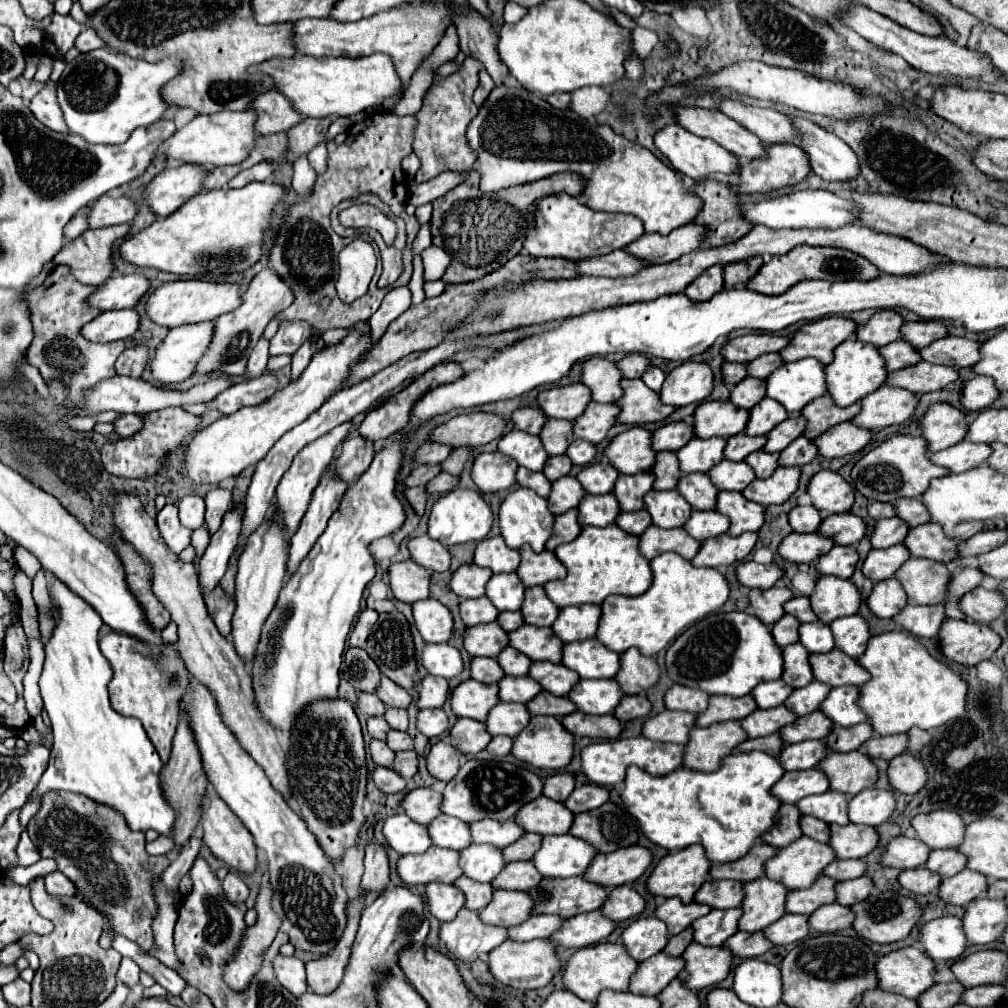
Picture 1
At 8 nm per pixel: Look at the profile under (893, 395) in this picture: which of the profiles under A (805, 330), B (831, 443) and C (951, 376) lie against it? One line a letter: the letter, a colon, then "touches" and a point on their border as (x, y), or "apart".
A: apart
B: touches (860, 426)
C: touches (902, 388)

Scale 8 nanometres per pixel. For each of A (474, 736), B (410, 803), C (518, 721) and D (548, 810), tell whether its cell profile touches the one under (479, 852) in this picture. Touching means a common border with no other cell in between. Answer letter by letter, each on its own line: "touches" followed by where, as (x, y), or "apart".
A: apart
B: apart
C: apart
D: apart

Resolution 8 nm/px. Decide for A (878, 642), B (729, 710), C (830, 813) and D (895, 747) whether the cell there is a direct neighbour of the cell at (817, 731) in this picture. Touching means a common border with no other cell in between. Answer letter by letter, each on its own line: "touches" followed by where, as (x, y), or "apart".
A: apart
B: apart
C: apart
D: apart

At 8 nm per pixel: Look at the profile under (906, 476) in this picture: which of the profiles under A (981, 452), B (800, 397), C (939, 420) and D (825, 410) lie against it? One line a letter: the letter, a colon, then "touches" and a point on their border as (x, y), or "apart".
A: touches (937, 464)
B: apart
C: touches (925, 443)
D: apart

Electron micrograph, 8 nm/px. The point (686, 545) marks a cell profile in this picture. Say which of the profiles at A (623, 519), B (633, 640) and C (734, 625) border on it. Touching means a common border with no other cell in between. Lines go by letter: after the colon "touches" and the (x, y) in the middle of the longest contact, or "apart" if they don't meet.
A: touches (644, 529)
B: touches (672, 552)
C: apart

